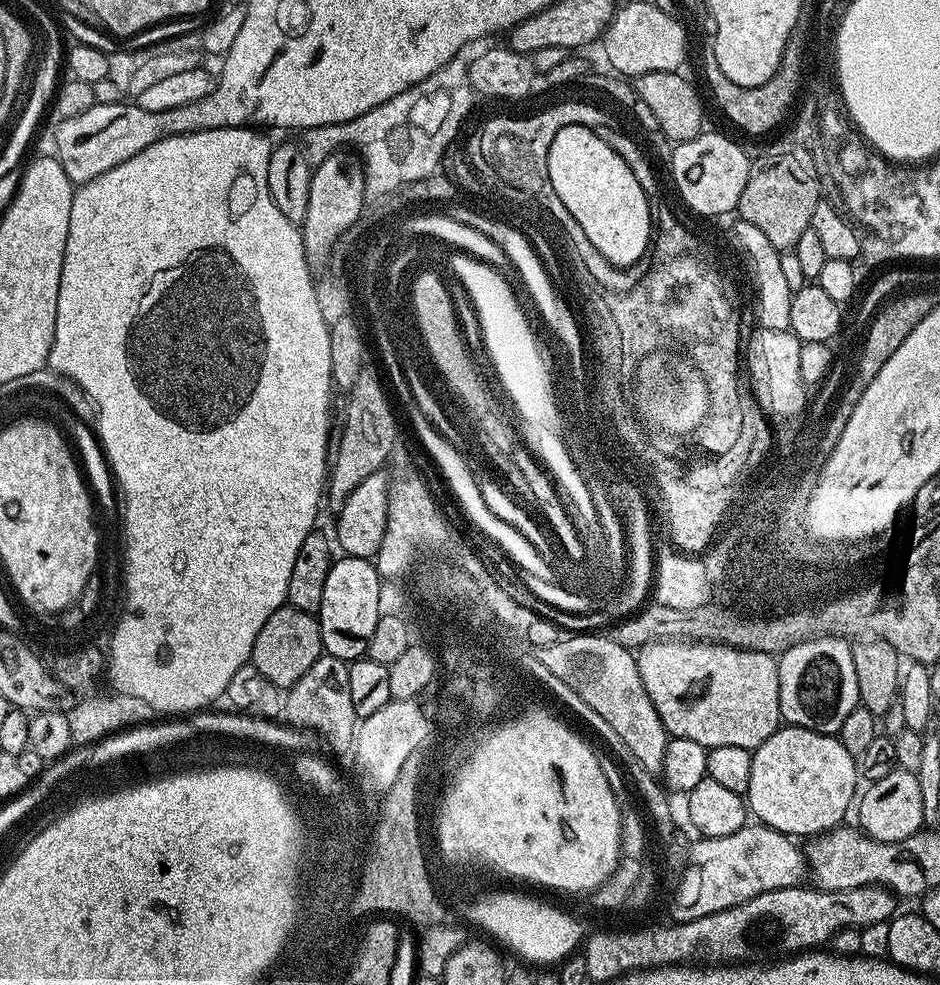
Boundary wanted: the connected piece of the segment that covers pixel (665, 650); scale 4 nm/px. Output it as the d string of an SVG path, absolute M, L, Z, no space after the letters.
M681 639L657 640L645 644L635 653L638 674L642 678L642 686L646 686L646 694L650 694L650 702L654 702L654 710L658 710L658 718L664 724L672 738L690 738L690 742L698 742L703 748L717 748L718 746L742 746L754 750L770 738L782 726L780 715L780 695L778 694L778 660L775 655L762 652L740 651L739 648L731 648L728 645L712 643L691 643Z

